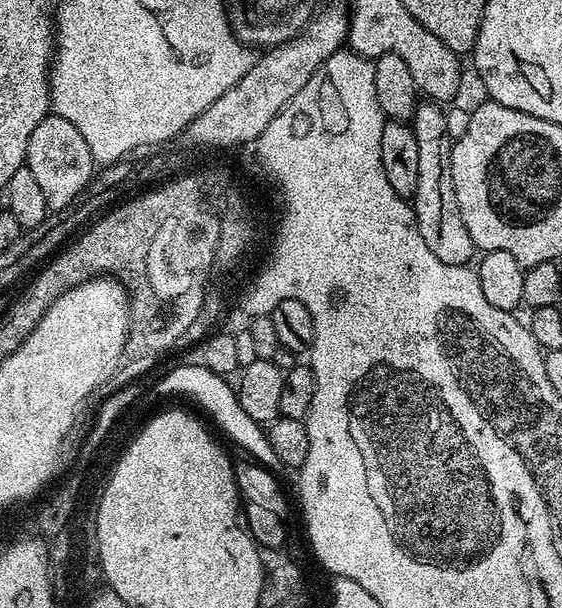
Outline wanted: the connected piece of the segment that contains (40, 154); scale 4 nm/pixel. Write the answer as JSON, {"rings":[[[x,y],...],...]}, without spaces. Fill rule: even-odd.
{"rings":[[[50,114],[31,130],[31,138],[27,142],[27,154],[25,164],[35,174],[39,187],[47,198],[47,206],[50,210],[57,208],[68,209],[81,200],[83,193],[90,187],[89,179],[93,176],[95,161],[91,150],[87,150],[87,141],[67,118],[56,114]]]}

